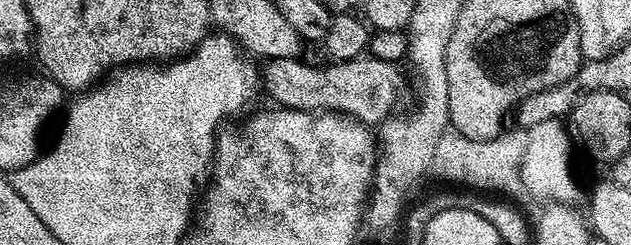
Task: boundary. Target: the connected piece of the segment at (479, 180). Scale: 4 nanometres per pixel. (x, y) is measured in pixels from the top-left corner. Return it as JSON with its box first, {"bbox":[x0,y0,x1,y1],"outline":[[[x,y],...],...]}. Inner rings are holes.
{"bbox":[431,125,524,192],"outline":[[[449,125],[443,131],[431,159],[433,173],[442,180],[462,182],[464,186],[476,190],[494,188],[502,192],[510,192],[522,188],[520,156],[524,150],[519,129],[505,131],[493,140],[474,140],[461,135],[456,128]],[[508,132],[508,133],[507,133]],[[474,159],[475,162],[474,162]]]}

